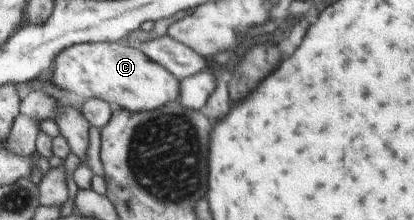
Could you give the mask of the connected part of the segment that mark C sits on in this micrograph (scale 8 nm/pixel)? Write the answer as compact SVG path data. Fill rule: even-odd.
M124 42L74 44L61 52L52 72L54 84L67 90L69 94L76 94L83 100L101 98L114 109L124 109L132 113L167 107L177 103L182 95L182 82L169 69L151 60L137 45Z

